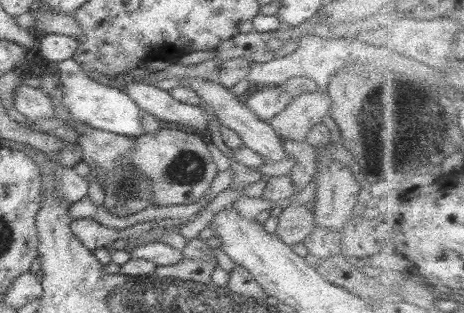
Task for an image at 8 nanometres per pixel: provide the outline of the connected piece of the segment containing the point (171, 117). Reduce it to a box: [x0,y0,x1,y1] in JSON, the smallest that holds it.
[127,80,209,130]

